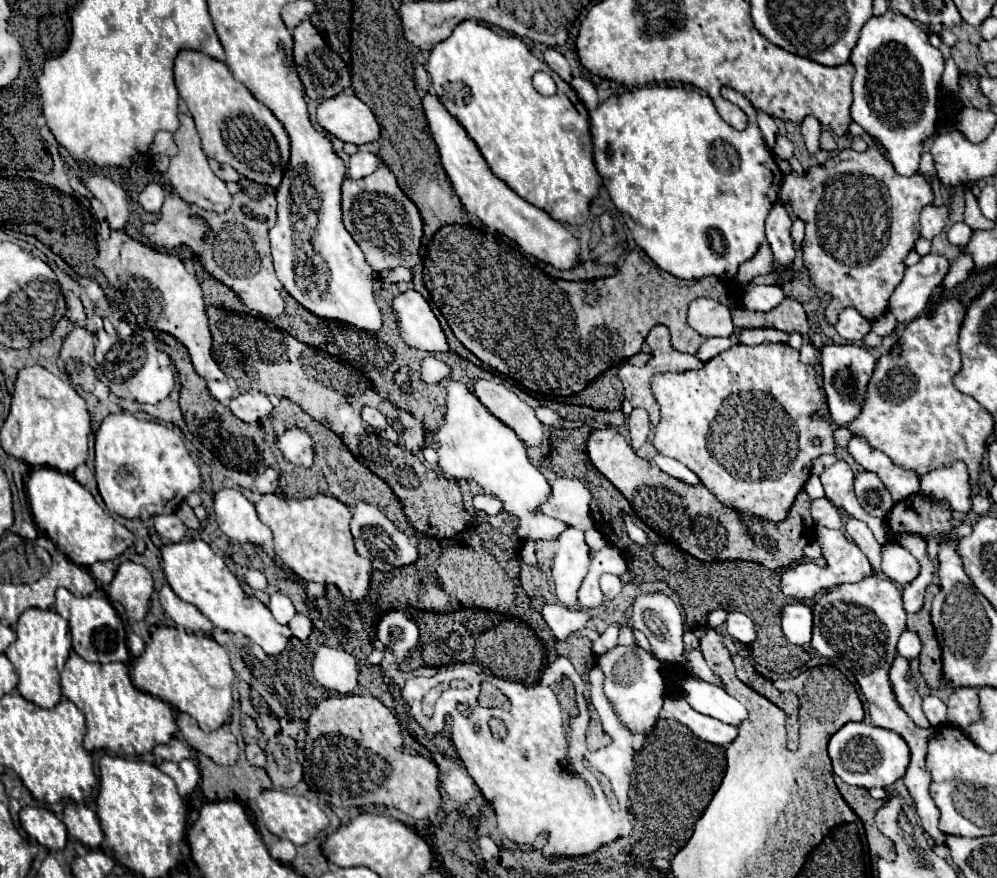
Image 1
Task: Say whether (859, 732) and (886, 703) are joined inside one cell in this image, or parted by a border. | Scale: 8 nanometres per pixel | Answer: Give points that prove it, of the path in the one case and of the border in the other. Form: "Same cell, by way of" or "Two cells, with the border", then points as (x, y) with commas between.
Two cells, with the border (871, 724), (876, 727), (881, 727), (883, 730), (893, 731), (894, 733), (897, 733), (908, 744), (909, 765), (903, 777)

